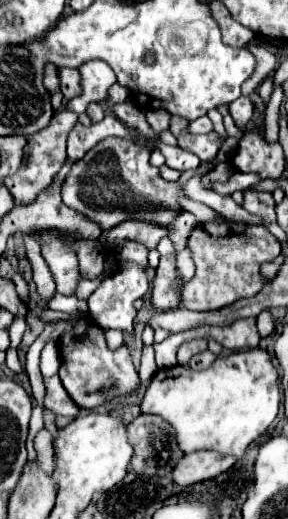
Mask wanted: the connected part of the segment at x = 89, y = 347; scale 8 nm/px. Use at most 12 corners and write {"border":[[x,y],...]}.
{"border":[[84,314],[60,335],[60,381],[92,409],[138,387],[128,349]]}

